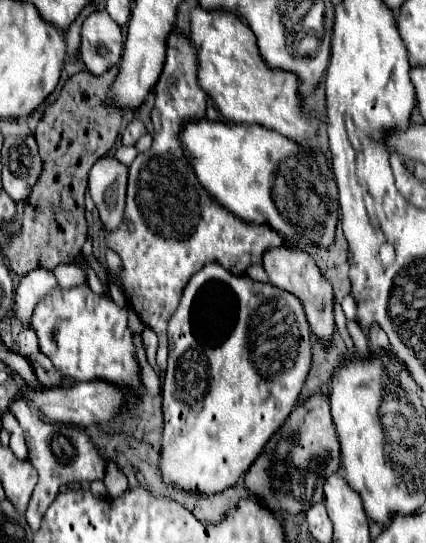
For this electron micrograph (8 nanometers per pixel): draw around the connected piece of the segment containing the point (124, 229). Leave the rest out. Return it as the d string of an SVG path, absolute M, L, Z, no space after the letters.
M172 29L172 33L168 35L168 45L166 45L166 65L164 65L164 71L162 71L160 81L158 81L160 91L164 91L164 85L168 85L170 79L176 79L176 77L182 77L182 89L180 89L178 97L174 93L168 93L166 105L170 103L170 111L168 109L166 111L154 109L154 113L152 113L152 123L154 123L152 149L146 153L140 153L130 167L128 199L126 199L128 223L124 223L120 227L120 231L110 231L106 235L108 247L114 249L122 257L122 267L124 267L122 269L122 285L124 285L124 293L128 297L130 307L144 321L144 325L150 327L158 335L158 341L160 341L160 345L158 345L158 369L160 371L166 371L166 363L168 363L168 351L170 351L168 323L180 305L182 291L188 285L190 277L210 263L220 263L230 273L244 275L244 269L248 269L252 263L260 263L264 251L284 245L284 235L274 231L270 225L254 225L254 223L242 221L236 215L232 215L228 209L224 209L212 195L208 195L204 191L204 187L198 183L196 175L192 173L190 163L184 159L178 141L174 141L176 129L182 127L182 123L206 117L206 105L208 105L210 97L198 83L198 49L196 49L196 45L190 41L188 33L180 33L178 29Z

